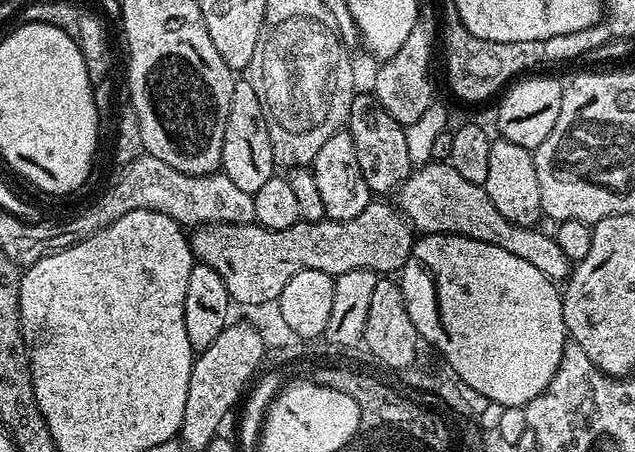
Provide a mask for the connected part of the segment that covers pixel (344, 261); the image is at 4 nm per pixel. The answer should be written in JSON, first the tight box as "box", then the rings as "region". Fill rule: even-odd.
{"box":[191,200,415,306],"region":[[[373,200],[359,216],[351,220],[334,222],[322,220],[320,222],[297,222],[291,228],[263,228],[253,222],[239,224],[219,224],[212,222],[206,226],[196,227],[191,234],[191,245],[194,259],[202,266],[215,268],[227,284],[227,292],[234,303],[242,302],[245,306],[261,306],[264,302],[276,303],[283,288],[287,288],[287,280],[304,270],[318,270],[324,274],[334,276],[349,272],[355,268],[367,268],[377,271],[378,275],[389,276],[400,271],[409,255],[413,253],[415,231],[409,225],[404,214],[396,205],[388,206],[388,201]]]}

